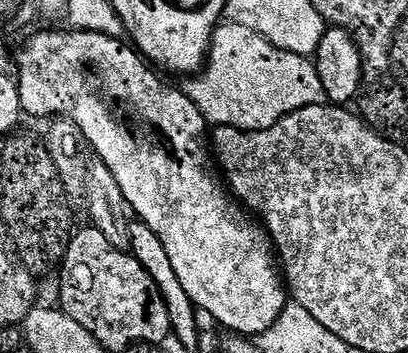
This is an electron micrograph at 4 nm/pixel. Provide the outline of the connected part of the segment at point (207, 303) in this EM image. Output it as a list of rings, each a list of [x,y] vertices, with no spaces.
[[[67,31],[42,32],[23,46],[19,56],[17,53],[16,81],[23,113],[70,118],[84,134],[93,155],[111,171],[129,211],[160,238],[180,277],[180,286],[188,290],[188,298],[192,298],[199,313],[207,312],[216,323],[227,328],[227,333],[261,336],[286,308],[288,289],[270,233],[236,202],[212,167],[207,141],[206,144],[202,141],[202,131],[208,128],[206,119],[181,87],[169,88],[129,43],[104,33]]]

